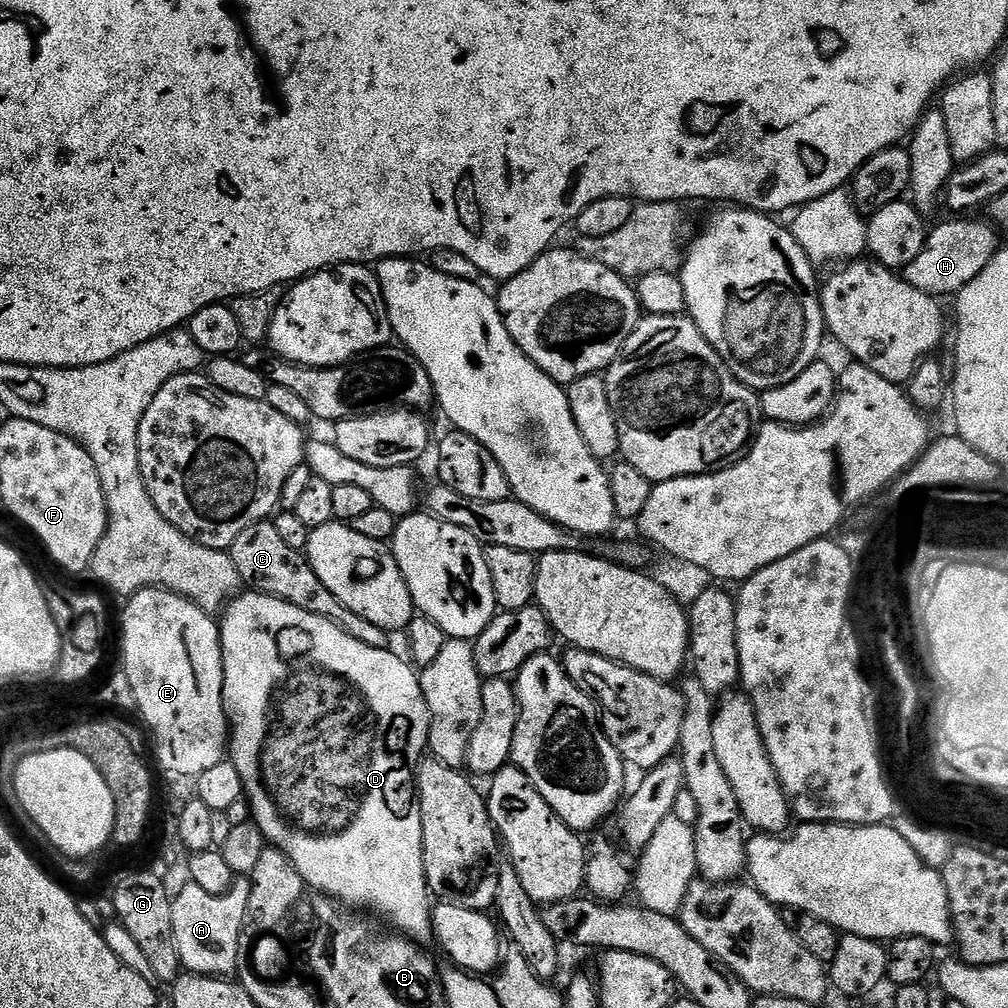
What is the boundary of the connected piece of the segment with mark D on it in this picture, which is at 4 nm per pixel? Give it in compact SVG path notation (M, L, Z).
M244 590L233 596L218 623L224 663L222 700L230 729L230 759L238 770L238 778L242 778L244 796L251 808L251 819L262 830L265 841L271 847L282 850L282 854L286 854L286 858L294 862L294 870L302 874L305 885L311 891L313 888L316 892L325 892L352 908L377 912L396 927L393 929L399 935L406 936L421 946L427 945L427 940L433 939L434 900L428 890L422 862L422 814L417 803L416 773L418 762L423 761L426 756L430 714L424 701L417 669L403 655L395 656L395 651L366 646L366 642L358 642L358 638L346 634L346 630L342 630L342 626L332 620L310 614L310 610L302 610L302 606L294 606L282 598L267 596L265 592Z

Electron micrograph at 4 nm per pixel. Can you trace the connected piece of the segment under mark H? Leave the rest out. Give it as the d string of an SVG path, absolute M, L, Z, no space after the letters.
M948 219L952 220L927 233L922 254L918 254L918 258L914 258L914 262L910 262L910 266L902 270L902 278L907 284L933 298L955 297L967 284L974 282L974 278L982 274L982 270L986 270L986 266L996 257L1002 244L996 229L983 219Z

